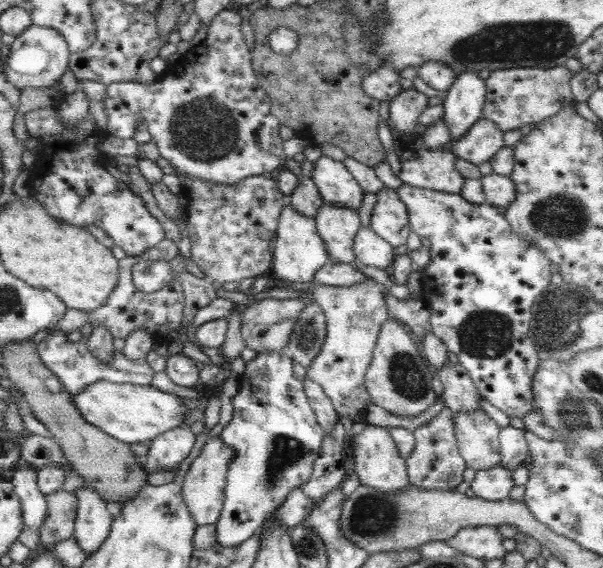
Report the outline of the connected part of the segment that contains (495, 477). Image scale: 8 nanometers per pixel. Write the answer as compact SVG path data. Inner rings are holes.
M501 464L488 470L476 471L475 478L470 484L475 496L493 501L508 498L513 486L511 471Z

